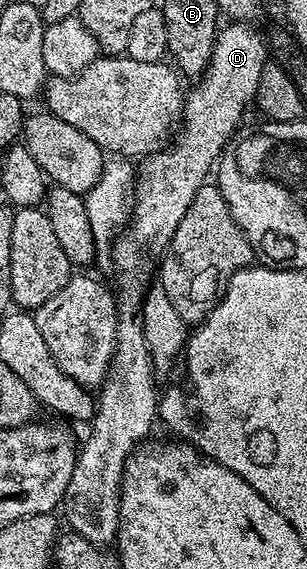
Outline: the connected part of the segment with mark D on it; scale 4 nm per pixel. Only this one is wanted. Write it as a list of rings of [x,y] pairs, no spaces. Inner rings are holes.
[[[236,21],[228,25],[230,27],[222,26],[217,32],[205,74],[184,96],[183,114],[175,138],[164,149],[140,160],[131,218],[111,247],[118,271],[115,291],[117,348],[113,350],[108,375],[99,388],[99,402],[88,428],[89,440],[80,444],[75,473],[71,473],[63,500],[63,512],[73,526],[70,528],[98,545],[112,544],[117,538],[125,466],[139,444],[150,438],[149,430],[159,419],[159,378],[153,370],[152,354],[147,349],[141,320],[143,300],[151,283],[149,278],[155,275],[155,260],[169,248],[175,229],[179,229],[179,221],[183,221],[183,213],[187,213],[187,205],[191,205],[195,193],[206,186],[208,179],[205,178],[208,175],[210,178],[222,151],[230,146],[233,130],[240,125],[245,106],[256,100],[259,73],[263,73],[271,59],[266,36],[253,28],[256,26]]]

